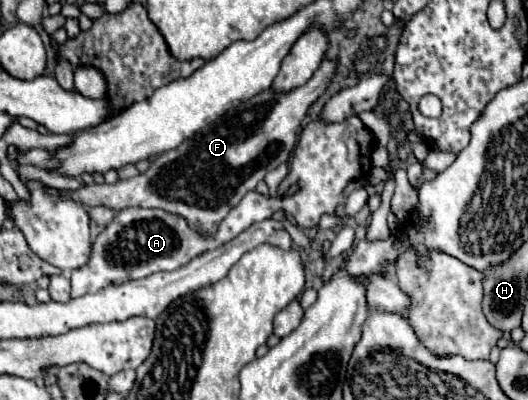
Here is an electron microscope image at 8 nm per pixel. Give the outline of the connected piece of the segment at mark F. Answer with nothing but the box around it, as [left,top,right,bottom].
[59,60,337,232]

